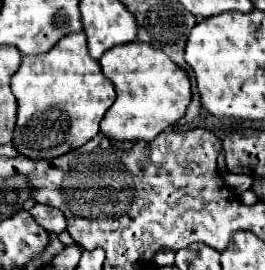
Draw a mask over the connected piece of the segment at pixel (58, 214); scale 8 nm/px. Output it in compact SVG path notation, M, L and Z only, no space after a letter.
M36 204L32 210L30 210L32 218L48 232L64 232L66 230L66 218L62 214L62 210L58 208L52 208L52 206L46 206L46 204Z

